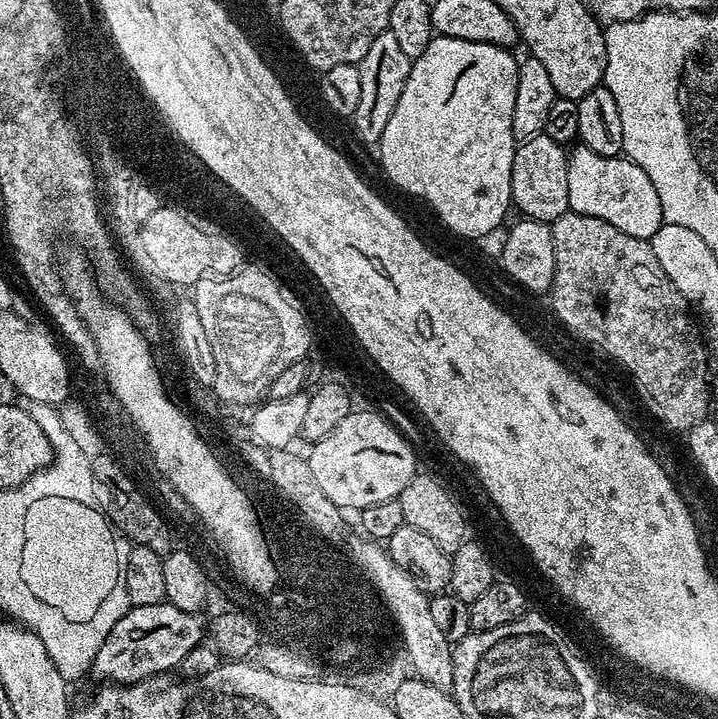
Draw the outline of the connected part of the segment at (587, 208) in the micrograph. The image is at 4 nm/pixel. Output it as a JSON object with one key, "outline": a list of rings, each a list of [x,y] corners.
{"outline":[[[575,145],[568,155],[566,184],[569,211],[602,218],[631,237],[650,240],[663,224],[658,190],[654,189],[650,176],[625,156],[600,155],[589,147]]]}

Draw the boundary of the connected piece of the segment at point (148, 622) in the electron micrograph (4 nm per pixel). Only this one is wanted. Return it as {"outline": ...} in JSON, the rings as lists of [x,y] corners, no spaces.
{"outline":[[[161,602],[151,604],[150,606],[132,606],[128,613],[118,622],[114,622],[114,630],[106,634],[106,642],[98,646],[98,654],[94,658],[90,672],[96,675],[100,682],[109,684],[135,684],[137,681],[151,681],[151,676],[156,676],[159,672],[168,672],[176,670],[186,654],[194,650],[206,640],[206,620],[203,620],[200,612],[187,612],[178,610],[178,606]]]}

